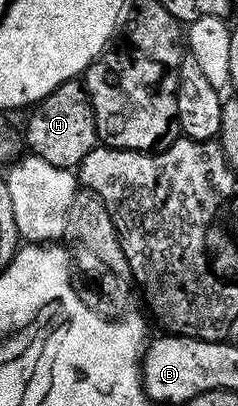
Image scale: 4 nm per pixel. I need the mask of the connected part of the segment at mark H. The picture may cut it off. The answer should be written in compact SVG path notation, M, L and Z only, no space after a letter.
M81 81L61 82L49 96L37 103L29 114L26 138L24 134L25 149L56 168L73 171L84 160L84 156L94 150L98 142L90 97L86 95L86 87Z

